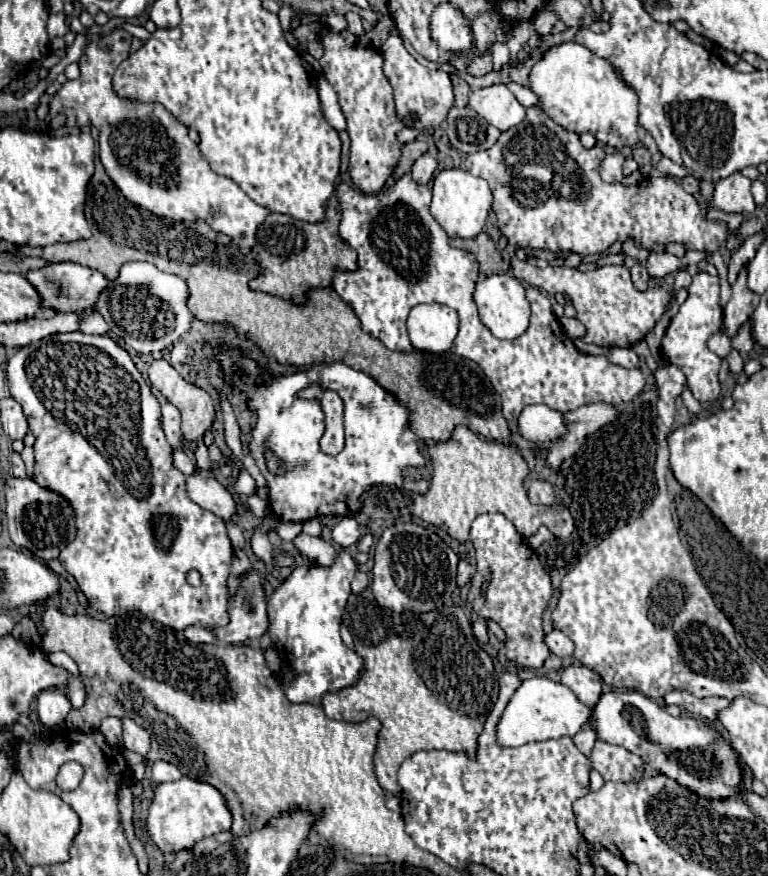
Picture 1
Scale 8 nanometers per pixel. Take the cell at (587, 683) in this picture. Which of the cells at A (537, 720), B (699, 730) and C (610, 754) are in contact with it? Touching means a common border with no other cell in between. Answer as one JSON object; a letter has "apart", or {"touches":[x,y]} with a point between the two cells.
{"A":{"touches":[574,694]},"B":{"touches":[598,698]},"C":"apart"}

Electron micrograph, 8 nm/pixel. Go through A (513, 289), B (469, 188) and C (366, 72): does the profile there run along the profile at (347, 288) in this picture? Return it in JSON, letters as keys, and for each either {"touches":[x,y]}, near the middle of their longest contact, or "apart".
{"A":{"touches":[488,328]},"B":{"touches":[434,217]},"C":{"touches":[365,191]}}

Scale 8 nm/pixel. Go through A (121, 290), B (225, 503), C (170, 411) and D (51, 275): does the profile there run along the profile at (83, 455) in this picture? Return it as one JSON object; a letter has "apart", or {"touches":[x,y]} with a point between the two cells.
{"A":{"touches":[120,344]},"B":{"touches":[200,505]},"C":{"touches":[163,429]},"D":{"touches":[92,334]}}

